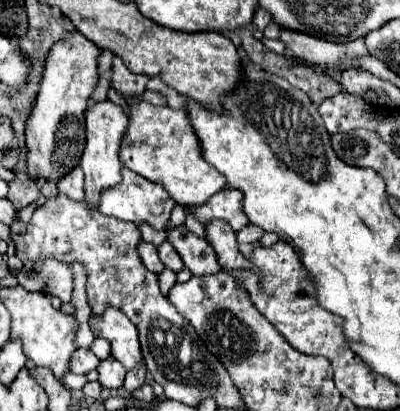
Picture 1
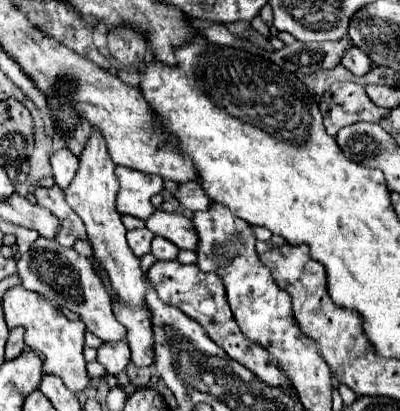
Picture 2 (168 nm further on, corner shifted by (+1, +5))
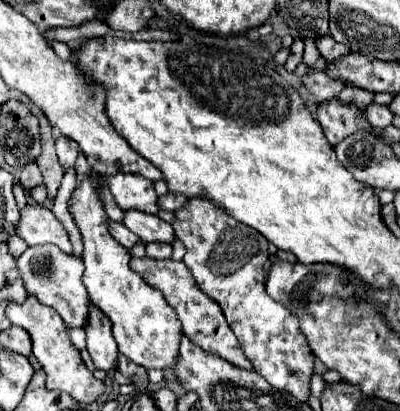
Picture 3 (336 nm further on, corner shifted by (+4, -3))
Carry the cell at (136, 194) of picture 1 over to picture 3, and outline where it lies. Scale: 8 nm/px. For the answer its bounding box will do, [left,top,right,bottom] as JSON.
[106,174,158,214]

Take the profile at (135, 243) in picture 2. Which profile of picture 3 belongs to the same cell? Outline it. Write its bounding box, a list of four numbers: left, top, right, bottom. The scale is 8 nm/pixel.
[110,222,142,248]

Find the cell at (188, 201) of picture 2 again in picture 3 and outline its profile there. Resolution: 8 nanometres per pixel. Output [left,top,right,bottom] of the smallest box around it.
[158,194,188,212]

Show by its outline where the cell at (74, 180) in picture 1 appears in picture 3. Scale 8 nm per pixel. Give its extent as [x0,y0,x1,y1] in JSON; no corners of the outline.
[56,136,78,168]

